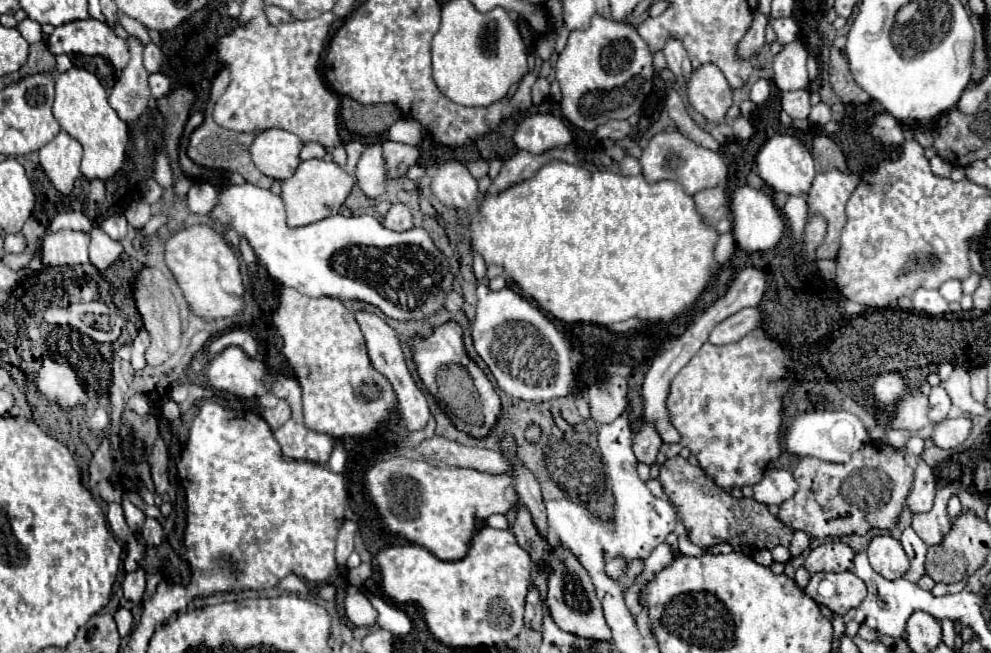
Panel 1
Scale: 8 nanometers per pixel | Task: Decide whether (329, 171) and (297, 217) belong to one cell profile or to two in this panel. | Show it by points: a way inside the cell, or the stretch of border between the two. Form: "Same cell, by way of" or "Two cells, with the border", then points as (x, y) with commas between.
Same cell, by way of (305, 192)

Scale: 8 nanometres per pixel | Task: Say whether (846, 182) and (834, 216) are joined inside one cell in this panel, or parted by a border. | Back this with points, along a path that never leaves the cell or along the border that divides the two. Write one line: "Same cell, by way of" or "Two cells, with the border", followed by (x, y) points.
Same cell, by way of (835, 182), (829, 212)

